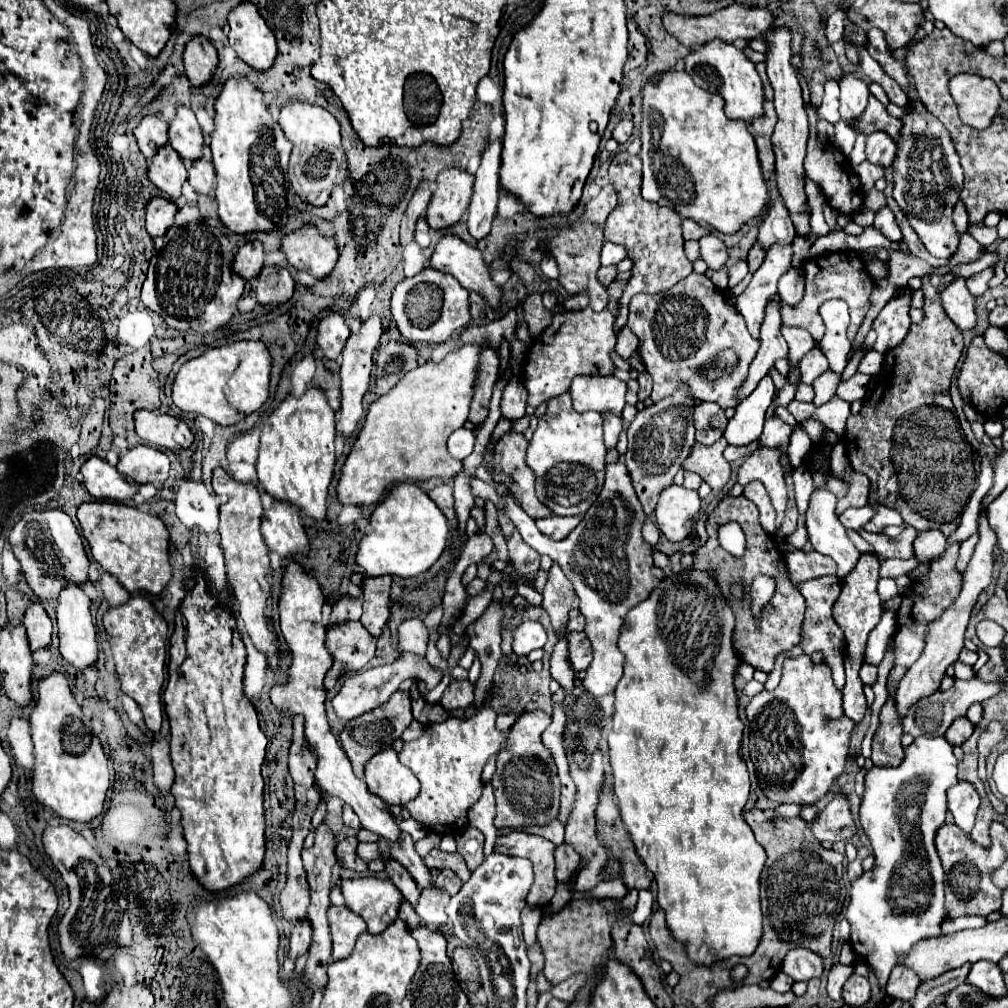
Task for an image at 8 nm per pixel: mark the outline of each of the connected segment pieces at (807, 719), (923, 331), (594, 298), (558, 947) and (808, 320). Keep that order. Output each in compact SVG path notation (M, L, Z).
M810 655L786 659L782 665L782 679L774 691L760 691L746 707L750 721L750 757L756 767L756 777L762 791L774 803L818 803L832 787L836 777L844 771L848 759L850 731L854 723L842 711L842 693L832 683L832 671L826 663L814 663Z
M934 274L922 278L921 290L926 297L924 321L912 325L906 339L886 353L876 389L864 401L862 411L848 417L844 433L844 445L848 451L846 455L852 463L852 469L856 473L864 473L870 479L870 501L894 507L900 511L904 521L918 531L940 529L946 537L958 529L962 511L976 489L974 449L960 429L956 409L950 399L950 379L964 349L962 331L958 331L958 327L954 327L954 323L948 319L940 299L942 289L955 277L952 274Z
M606 185L600 191L598 197L594 197L592 201L586 203L580 221L574 223L572 227L562 229L550 241L550 253L554 255L554 259L558 263L558 269L560 269L558 283L568 291L568 295L588 291L590 293L590 307L594 311L602 311L606 307L606 303L608 303L608 289L598 283L596 271L600 267L600 249L602 249L602 243L604 243L602 229L604 229L606 217L612 213L614 207L616 207L616 191L614 191L612 185Z
M570 899L558 915L542 919L538 927L538 941L546 957L546 965L542 971L544 977L552 985L558 985L562 979L568 979L574 973L590 975L598 959L602 959L602 955L612 947L610 929L612 917L600 903L600 899Z
M836 253L836 255L828 255L824 257L820 263L814 261L818 271L804 271L806 273L806 291L804 291L804 299L800 301L800 305L790 307L790 305L782 305L782 321L786 325L794 325L794 327L802 327L806 329L816 341L822 339L824 335L824 325L822 325L822 317L818 313L820 305L828 299L844 299L850 305L850 315L852 315L852 323L848 329L848 339L852 341L858 327L862 325L868 309L870 309L870 293L874 289L874 281L870 279L866 265L862 263L862 259L856 257L856 253Z

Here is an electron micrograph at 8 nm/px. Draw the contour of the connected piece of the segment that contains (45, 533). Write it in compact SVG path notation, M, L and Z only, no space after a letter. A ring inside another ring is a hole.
M62 509L24 513L10 533L10 547L22 565L22 573L30 589L38 599L54 601L70 583L82 587L88 581L90 559L86 557L76 525Z

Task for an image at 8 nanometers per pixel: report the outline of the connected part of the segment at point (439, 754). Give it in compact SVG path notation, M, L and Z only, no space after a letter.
M486 707L468 719L448 717L442 723L432 723L424 729L420 739L404 743L398 759L422 785L418 797L406 803L410 815L438 835L458 833L466 825L468 809L482 797L482 769L504 739L504 733L496 729L494 709Z

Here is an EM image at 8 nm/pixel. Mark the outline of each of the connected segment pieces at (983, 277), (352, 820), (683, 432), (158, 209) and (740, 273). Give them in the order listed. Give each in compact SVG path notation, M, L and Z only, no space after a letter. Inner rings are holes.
M988 267L988 269L984 269L982 273L976 273L976 275L972 275L972 277L968 277L966 279L966 287L968 287L968 291L972 293L972 295L982 295L986 289L988 289L988 281L990 281L990 277L994 275L994 269L992 267Z
M344 805L344 815L342 815L342 819L344 819L344 823L346 823L346 827L350 827L350 829L354 829L354 831L358 831L358 829L362 829L362 825L360 825L360 819L358 819L358 815L348 807L348 805Z
M678 383L676 391L650 405L644 407L628 427L628 451L626 451L626 467L632 477L634 491L642 503L646 515L654 513L656 501L660 493L672 485L674 475L682 467L684 459L690 455L694 441L694 423L692 423L692 407L696 399L688 393L688 383Z
M154 197L146 207L146 231L150 237L162 237L174 225L176 205L170 199Z
M738 261L736 265L732 265L730 269L728 269L728 283L730 283L730 287L734 287L734 285L738 285L744 277L748 275L748 265L746 265L746 261Z

